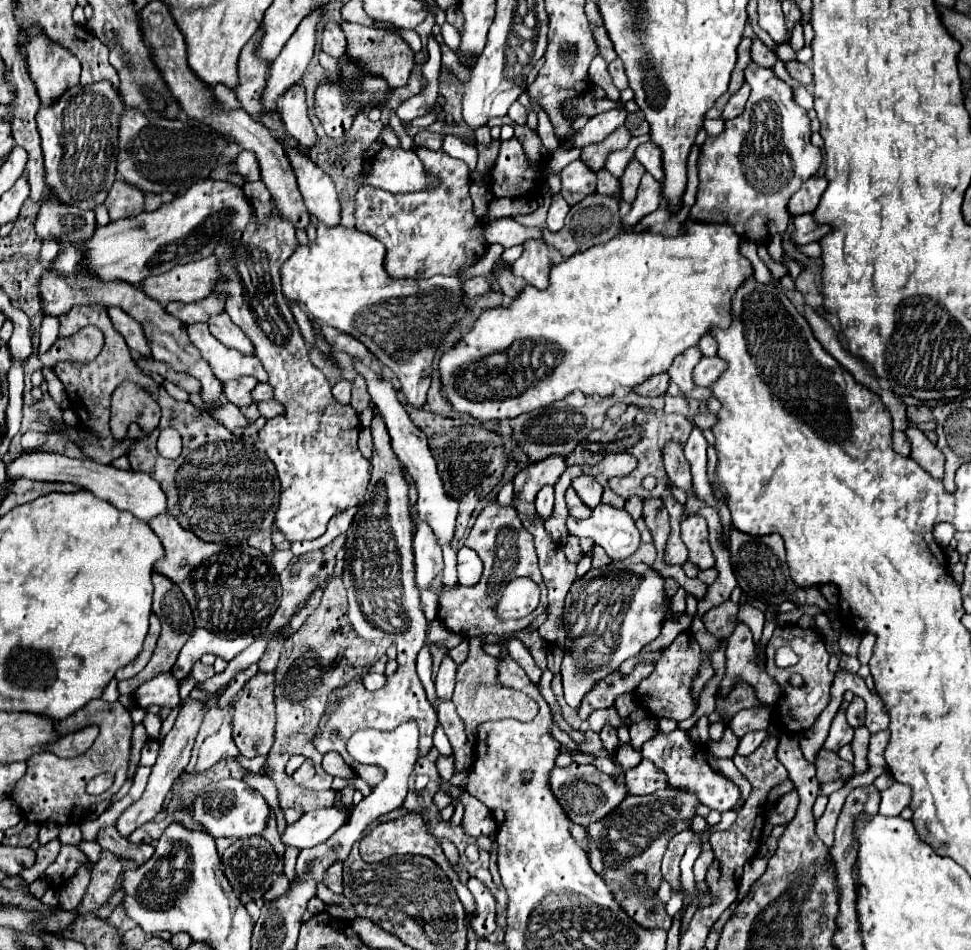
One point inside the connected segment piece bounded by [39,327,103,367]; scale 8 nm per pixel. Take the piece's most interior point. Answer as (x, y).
(89, 342)

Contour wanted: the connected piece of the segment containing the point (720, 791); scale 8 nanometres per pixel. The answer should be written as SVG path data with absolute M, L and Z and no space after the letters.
M675 729L671 733L659 733L655 735L651 741L647 741L641 749L643 759L649 759L657 769L661 769L665 773L667 779L667 787L671 789L679 789L679 791L689 791L695 793L699 803L707 805L709 809L715 811L729 811L737 799L739 799L739 787L727 779L721 773L711 773L711 767L705 759L705 751L701 745L693 743L685 731Z

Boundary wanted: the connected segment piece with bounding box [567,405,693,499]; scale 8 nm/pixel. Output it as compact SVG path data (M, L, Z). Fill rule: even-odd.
M629 407L625 411L625 415L617 417L617 419L605 419L603 427L593 431L589 441L583 441L575 447L575 451L567 457L567 465L597 465L607 453L615 453L615 451L625 451L625 453L631 453L637 457L639 465L635 467L633 473L629 473L627 477L613 477L609 481L611 489L621 495L623 499L629 499L633 495L641 497L641 499L647 499L647 497L661 497L663 491L669 487L669 479L667 479L667 473L663 469L663 447L665 443L669 441L677 441L681 445L687 443L691 431L693 431L693 423L683 417L683 415L665 415L665 413L645 413L637 407ZM647 475L653 475L657 479L657 485L655 489L647 491L643 489L643 479Z

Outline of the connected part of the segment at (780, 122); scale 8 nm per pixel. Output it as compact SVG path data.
M749 63L745 67L745 83L751 85L751 99L747 101L745 111L739 117L725 121L725 131L715 139L707 137L703 145L703 153L699 157L699 191L697 201L691 207L691 217L695 221L733 225L741 237L755 243L769 243L771 235L787 229L791 219L787 199L799 191L803 181L817 173L821 165L821 149L811 143L807 111L793 101L791 87L771 69Z

